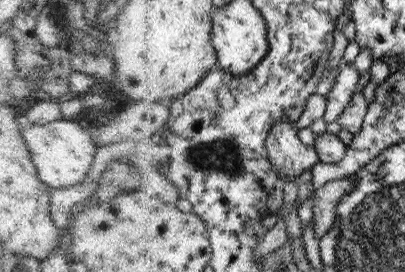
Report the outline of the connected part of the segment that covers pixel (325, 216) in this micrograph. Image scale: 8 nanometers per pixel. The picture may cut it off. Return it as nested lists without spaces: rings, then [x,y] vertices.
[[[358,174],[334,180],[315,192],[313,224],[318,238],[321,240],[337,222],[338,206],[356,185]]]

